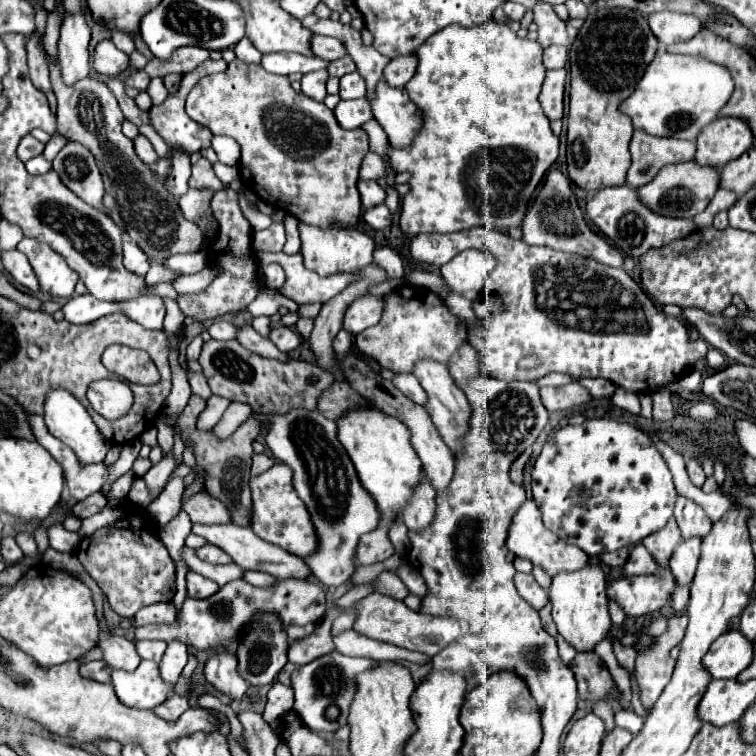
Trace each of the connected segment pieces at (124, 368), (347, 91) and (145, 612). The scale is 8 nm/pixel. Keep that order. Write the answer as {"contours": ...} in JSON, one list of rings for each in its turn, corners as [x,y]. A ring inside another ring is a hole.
{"contours":[[[[112,345],[104,351],[102,363],[106,365],[108,371],[116,373],[118,377],[130,381],[130,383],[140,383],[140,385],[150,385],[160,379],[156,365],[152,363],[150,355],[140,349],[124,347],[124,345]]],[[[358,71],[348,73],[340,79],[340,97],[342,99],[358,99],[364,95],[366,95],[366,85]]],[[[168,601],[168,603],[156,603],[156,605],[142,609],[134,617],[134,623],[136,623],[136,627],[140,627],[140,625],[148,625],[148,623],[172,623],[174,619],[176,619],[176,607]]]]}

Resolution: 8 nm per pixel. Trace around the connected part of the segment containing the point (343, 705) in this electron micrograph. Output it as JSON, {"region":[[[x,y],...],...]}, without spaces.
{"region":[[[332,651],[320,659],[314,659],[308,665],[298,667],[292,673],[294,689],[294,711],[300,719],[316,733],[334,733],[348,723],[348,709],[356,695],[356,675],[362,671],[374,669],[378,663],[366,657],[348,657]]]}

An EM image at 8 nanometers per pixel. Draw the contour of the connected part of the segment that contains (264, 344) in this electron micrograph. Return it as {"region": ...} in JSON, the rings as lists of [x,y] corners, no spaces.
{"region":[[[248,323],[236,327],[236,341],[242,343],[244,347],[248,347],[252,353],[258,353],[258,355],[262,355],[262,357],[280,359],[280,361],[286,361],[286,359],[288,359],[288,355],[284,355],[282,351],[278,351],[276,345],[274,345],[270,339],[262,337],[260,333],[256,333],[256,331],[252,329],[252,325],[248,325]]]}

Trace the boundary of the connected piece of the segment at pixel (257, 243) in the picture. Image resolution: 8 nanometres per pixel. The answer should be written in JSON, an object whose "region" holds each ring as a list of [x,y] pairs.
{"region":[[[270,225],[264,231],[256,231],[254,233],[254,247],[262,249],[262,251],[270,251],[270,253],[280,253],[284,249],[286,243],[286,235],[284,235],[284,225]]]}

